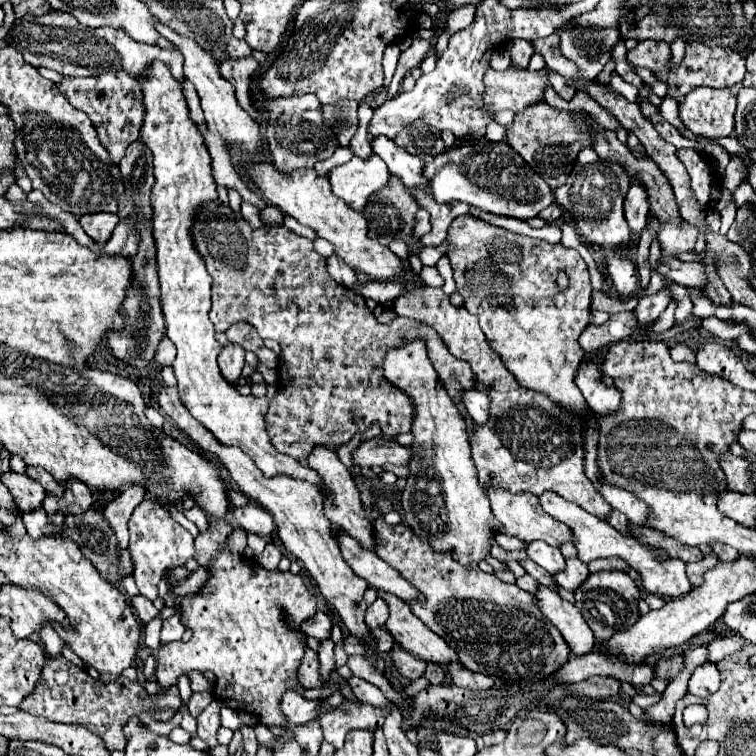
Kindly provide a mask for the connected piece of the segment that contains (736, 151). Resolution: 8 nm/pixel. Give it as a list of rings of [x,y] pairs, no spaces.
[[[735,129],[726,137],[715,138],[712,140],[714,143],[723,146],[730,155],[744,155],[749,152],[749,150],[744,148],[744,146],[738,142]]]

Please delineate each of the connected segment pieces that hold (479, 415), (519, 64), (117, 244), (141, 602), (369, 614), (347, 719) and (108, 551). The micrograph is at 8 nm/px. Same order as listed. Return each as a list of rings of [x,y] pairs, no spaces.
[[[464,390],[462,396],[460,396],[460,402],[464,404],[468,416],[474,420],[474,422],[486,422],[486,414],[488,414],[488,398],[484,392],[478,392],[478,390]]]
[[[514,40],[512,46],[508,46],[508,52],[512,56],[512,68],[516,70],[522,70],[528,66],[530,62],[530,56],[532,56],[532,42],[530,40]]]
[[[120,222],[110,238],[110,242],[104,244],[102,252],[106,256],[130,256],[134,254],[134,250],[138,250],[138,232],[134,230],[134,226],[130,226],[130,222]]]
[[[140,594],[136,598],[132,598],[130,604],[132,604],[132,608],[134,608],[134,612],[136,612],[138,620],[140,620],[140,624],[144,624],[144,626],[158,616],[158,610],[152,606],[152,602],[148,598],[142,598]]]
[[[378,598],[372,606],[368,606],[368,610],[366,610],[366,626],[370,628],[370,630],[374,630],[374,628],[382,628],[384,626],[384,622],[386,622],[386,614],[388,614],[388,610],[386,610],[386,604]]]
[[[344,700],[334,712],[322,714],[322,730],[324,740],[342,748],[344,736],[354,728],[376,730],[384,726],[384,718],[390,714],[390,708],[378,708],[366,702],[350,702]]]
[[[96,508],[88,510],[80,516],[66,516],[64,524],[62,524],[62,532],[78,544],[82,554],[94,564],[94,568],[100,572],[100,576],[106,582],[112,582],[116,588],[120,588],[120,582],[134,572],[134,562],[130,558],[130,552],[118,548],[118,540],[114,536],[108,520]]]

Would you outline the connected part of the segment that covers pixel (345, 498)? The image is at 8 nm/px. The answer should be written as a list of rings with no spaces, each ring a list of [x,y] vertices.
[[[314,446],[314,450],[308,456],[308,466],[318,472],[318,476],[322,478],[322,484],[330,492],[330,496],[324,496],[324,516],[332,522],[332,526],[338,526],[338,528],[346,530],[364,548],[374,550],[374,546],[372,546],[374,530],[370,530],[370,520],[364,514],[364,508],[360,504],[360,496],[358,496],[358,488],[354,486],[348,468],[338,460],[338,456],[332,450],[328,450],[324,446]]]

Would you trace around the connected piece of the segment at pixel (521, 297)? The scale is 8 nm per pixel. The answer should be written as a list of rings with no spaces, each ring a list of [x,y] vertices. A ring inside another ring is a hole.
[[[464,214],[452,222],[452,226],[448,228],[446,242],[448,242],[446,256],[448,256],[452,270],[454,270],[458,294],[464,296],[466,310],[470,314],[478,316],[482,332],[486,334],[486,342],[490,344],[490,348],[500,356],[500,360],[504,362],[508,372],[514,374],[514,378],[518,380],[520,386],[524,386],[528,390],[544,392],[546,396],[554,398],[554,402],[558,402],[560,406],[568,408],[570,412],[578,414],[582,420],[588,422],[586,474],[590,474],[594,486],[598,486],[600,494],[614,510],[624,512],[630,522],[642,526],[642,518],[646,518],[646,504],[642,500],[634,498],[634,494],[630,494],[626,490],[618,490],[616,486],[602,486],[602,482],[598,478],[596,450],[594,450],[598,436],[594,434],[594,416],[586,418],[588,404],[582,398],[578,386],[574,384],[574,374],[576,374],[580,362],[584,360],[584,350],[578,350],[578,334],[582,334],[582,330],[588,326],[590,294],[592,294],[590,274],[588,274],[588,268],[586,268],[586,262],[582,260],[582,256],[576,250],[564,248],[560,242],[550,244],[546,240],[536,240],[536,238],[528,238],[522,234],[514,234],[504,228],[486,224],[470,214]],[[560,272],[570,274],[570,290],[562,290],[562,292],[554,290],[554,278],[558,278]]]

